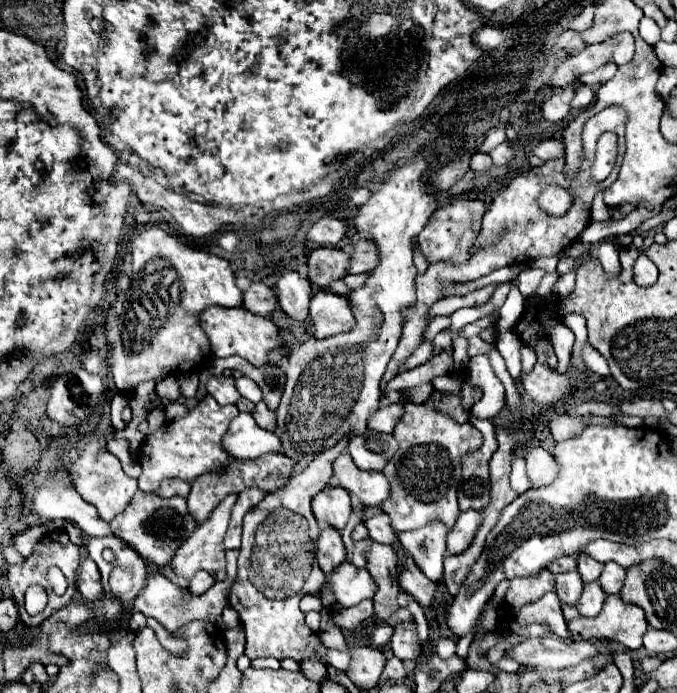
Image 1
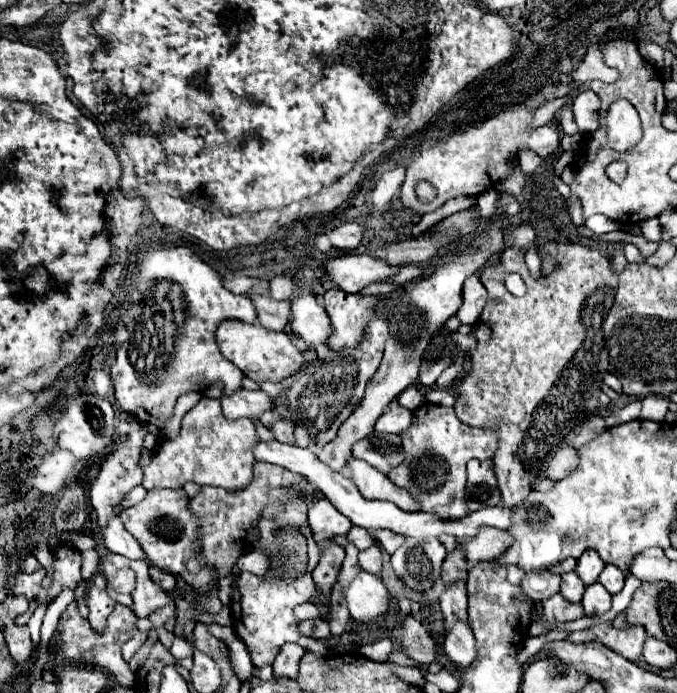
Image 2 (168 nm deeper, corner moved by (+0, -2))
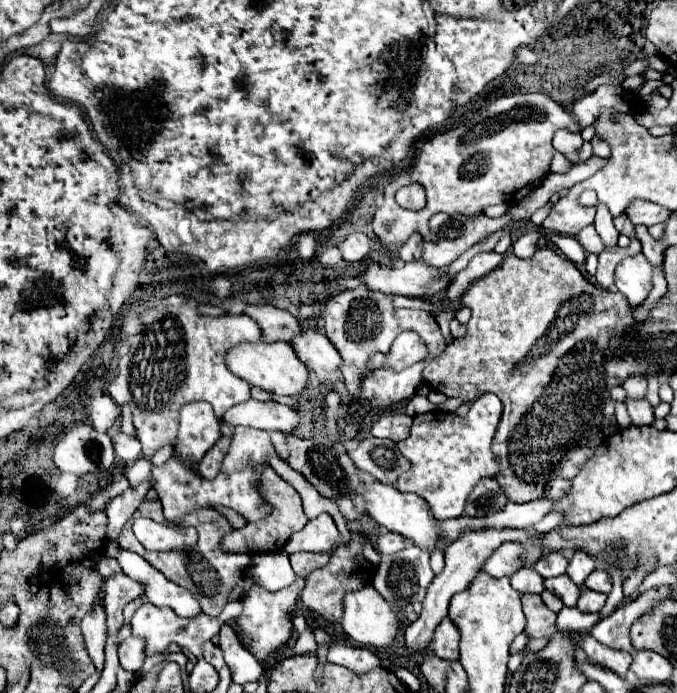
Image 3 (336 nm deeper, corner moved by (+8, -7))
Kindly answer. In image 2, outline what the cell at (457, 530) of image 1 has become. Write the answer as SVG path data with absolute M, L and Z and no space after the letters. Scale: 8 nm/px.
M483 527L477 537L463 541L463 549L465 549L467 561L475 565L481 561L497 561L501 553L509 549L509 543L513 543L513 537L509 537L507 531Z

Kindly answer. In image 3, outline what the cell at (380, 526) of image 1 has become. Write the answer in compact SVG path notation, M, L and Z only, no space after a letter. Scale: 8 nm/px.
M385 528L379 530L379 534L377 534L377 550L381 554L395 554L403 546L405 546L405 538L403 536L399 536L395 532L389 532Z

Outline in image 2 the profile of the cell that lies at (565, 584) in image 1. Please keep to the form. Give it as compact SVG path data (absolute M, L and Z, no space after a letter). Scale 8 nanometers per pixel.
M565 573L561 575L561 595L571 601L571 603L581 603L581 597L583 597L583 591L585 591L585 585L583 581L577 577L577 573Z

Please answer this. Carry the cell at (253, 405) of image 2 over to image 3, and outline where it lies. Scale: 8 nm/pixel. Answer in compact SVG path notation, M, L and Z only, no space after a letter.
M249 398L247 402L235 404L225 412L225 422L231 426L249 426L257 430L279 430L291 434L299 426L299 416L293 408L277 402L259 402Z

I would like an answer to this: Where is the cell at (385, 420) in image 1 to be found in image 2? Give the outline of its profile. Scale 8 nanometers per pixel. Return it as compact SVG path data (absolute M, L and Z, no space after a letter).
M391 405L375 423L375 431L379 433L403 433L405 427L411 425L411 411L401 405Z

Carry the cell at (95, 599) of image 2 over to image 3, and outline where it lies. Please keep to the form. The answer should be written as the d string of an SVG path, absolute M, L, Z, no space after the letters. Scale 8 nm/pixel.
M95 602L93 610L85 614L85 618L81 620L81 630L85 636L87 652L97 670L101 670L105 664L105 642L107 642L107 614L101 602Z

